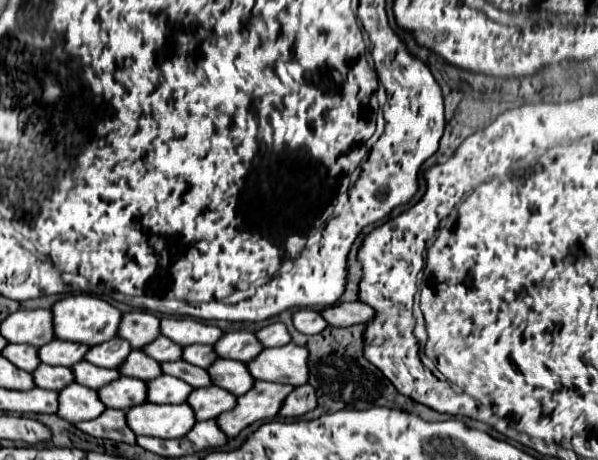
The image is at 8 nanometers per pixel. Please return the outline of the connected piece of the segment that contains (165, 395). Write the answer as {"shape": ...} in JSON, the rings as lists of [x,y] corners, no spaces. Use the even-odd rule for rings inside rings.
{"shape":[[[163,374],[157,380],[147,382],[147,388],[149,388],[147,400],[155,402],[155,404],[185,402],[189,398],[189,394],[193,392],[193,386],[185,384],[183,380],[179,380],[175,376],[169,376],[169,374]]]}

